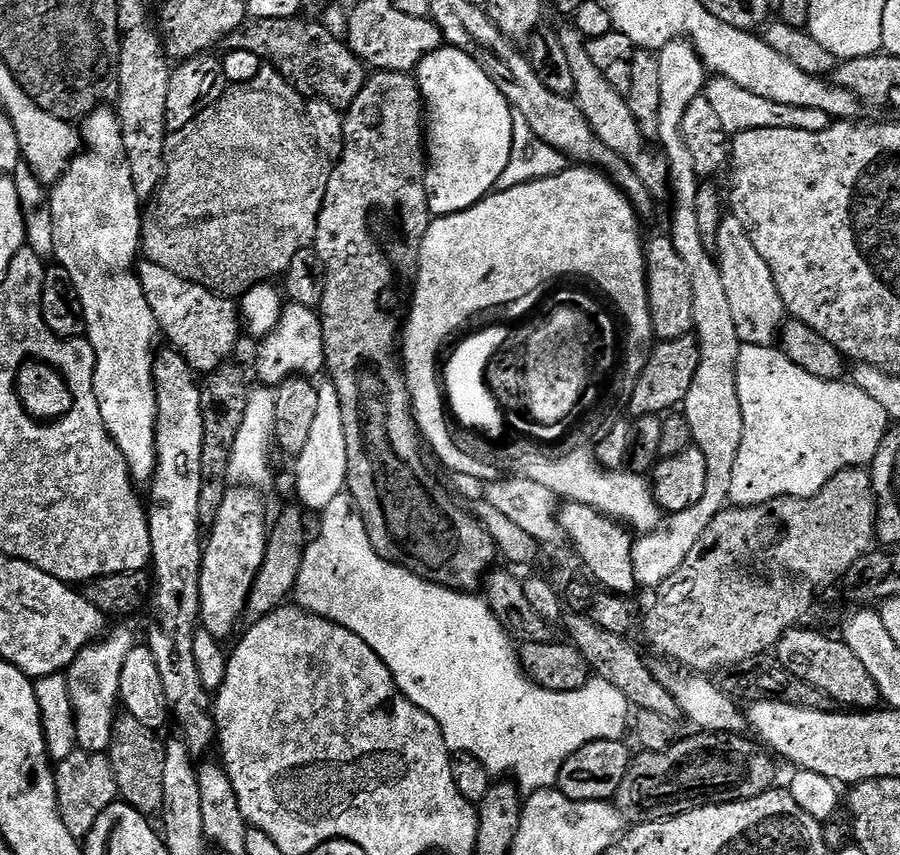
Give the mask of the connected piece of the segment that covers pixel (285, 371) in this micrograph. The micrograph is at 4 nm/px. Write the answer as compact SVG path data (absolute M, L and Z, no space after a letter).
M285 303L278 326L269 336L259 341L256 354L256 372L266 384L278 386L292 375L315 376L325 369L325 344L322 342L322 326L317 309L301 304Z

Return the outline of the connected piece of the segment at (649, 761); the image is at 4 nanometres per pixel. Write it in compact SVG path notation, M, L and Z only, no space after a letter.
M704 732L696 735L700 736L677 739L676 745L668 752L641 751L633 759L614 798L616 808L624 815L629 825L648 824L651 820L667 820L670 816L681 816L683 812L702 808L706 804L733 804L773 791L775 784L772 783L776 780L777 761L764 744L755 739L747 740L747 735L744 734Z

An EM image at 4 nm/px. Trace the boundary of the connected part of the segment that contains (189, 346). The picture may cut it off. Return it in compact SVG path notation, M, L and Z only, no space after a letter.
M145 259L135 265L134 275L140 280L146 302L150 302L150 310L163 339L164 336L168 339L165 341L183 356L193 372L213 372L231 357L228 355L231 354L240 332L242 336L242 317L235 299L183 280L171 270L162 270L162 266Z

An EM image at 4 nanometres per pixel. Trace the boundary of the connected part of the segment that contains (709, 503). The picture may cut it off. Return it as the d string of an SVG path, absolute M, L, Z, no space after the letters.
M687 39L669 40L666 46L659 49L659 73L661 75L661 112L658 114L658 134L656 140L668 159L668 179L670 181L671 199L676 199L672 208L672 229L670 235L674 248L682 254L686 262L686 270L690 270L690 282L694 286L694 335L700 342L700 361L698 374L694 374L694 386L690 386L690 394L686 394L682 411L690 422L692 443L702 450L706 458L706 491L702 494L698 506L690 506L690 510L673 512L659 528L641 535L633 546L634 576L641 589L659 589L660 585L686 562L690 550L706 526L714 522L714 518L729 503L730 486L734 482L734 462L738 459L738 446L742 446L742 406L738 402L738 354L740 339L738 330L734 330L734 314L730 310L730 301L726 295L725 284L717 257L708 252L702 244L701 231L698 230L698 217L695 214L695 196L701 186L694 170L694 154L690 154L690 146L682 134L682 121L686 109L694 102L694 98L703 93L708 81L708 71L701 62L692 44Z

